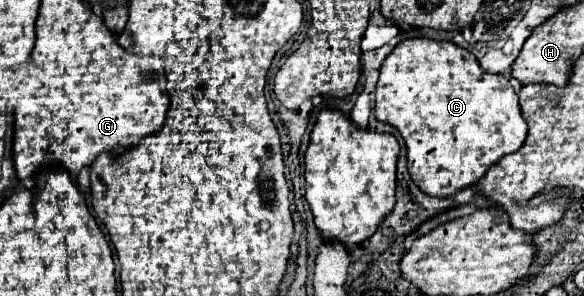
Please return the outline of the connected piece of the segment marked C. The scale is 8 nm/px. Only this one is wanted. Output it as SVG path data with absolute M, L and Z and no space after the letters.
M408 38L408 40L402 40L400 44L396 44L396 48L384 58L384 62L380 66L380 78L378 78L378 86L376 86L376 118L398 128L398 132L402 134L402 138L406 142L406 150L408 150L408 172L410 172L412 180L420 186L420 190L424 190L426 194L432 194L432 196L452 196L454 192L476 184L492 164L496 164L502 156L516 152L526 138L526 122L520 114L518 96L516 96L514 88L510 86L510 82L502 74L484 72L478 64L476 56L470 50L456 46L452 42L446 42L446 40L438 42L438 40L430 40L430 38Z

